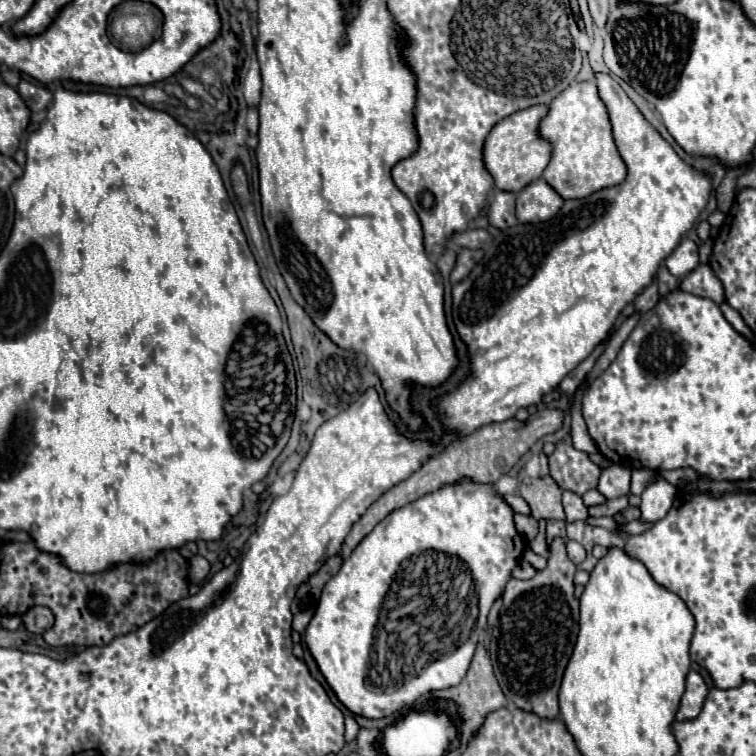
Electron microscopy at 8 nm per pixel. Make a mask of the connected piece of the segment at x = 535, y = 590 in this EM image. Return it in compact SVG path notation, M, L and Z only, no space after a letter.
M555 539L551 545L551 553L547 559L547 567L535 577L527 581L509 581L505 587L503 595L503 605L499 609L499 621L493 627L491 633L491 663L497 675L497 681L505 693L505 697L515 703L523 711L531 711L539 717L545 719L555 719L559 717L559 703L557 703L557 693L561 685L563 671L567 667L567 661L573 653L573 645L577 639L579 631L579 601L573 595L573 577L575 577L575 565L569 563L567 551L565 551L565 541Z

